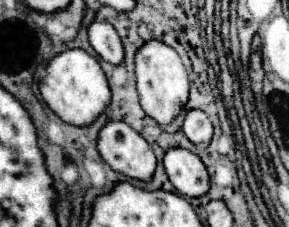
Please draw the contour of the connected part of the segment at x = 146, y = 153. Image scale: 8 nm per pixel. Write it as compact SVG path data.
M110 121L102 127L98 151L114 171L130 179L150 181L156 171L156 155L148 141L122 121Z

